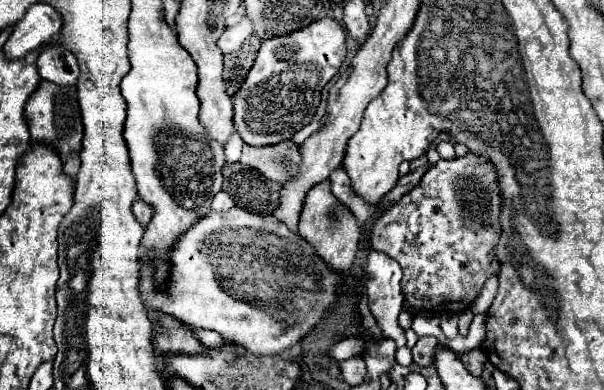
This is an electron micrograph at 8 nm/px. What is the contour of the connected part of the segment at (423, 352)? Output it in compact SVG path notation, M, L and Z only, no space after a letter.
M421 337L417 341L417 345L411 349L413 353L413 363L417 365L431 365L433 363L433 355L441 349L449 349L447 345L443 345L437 337Z

